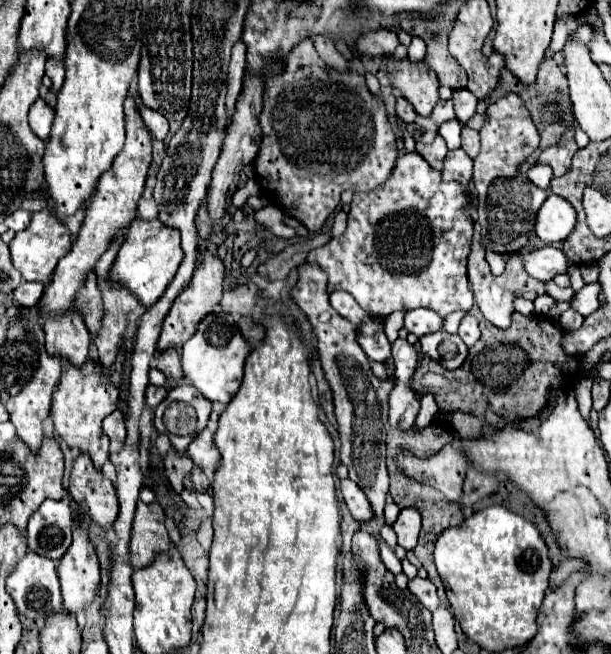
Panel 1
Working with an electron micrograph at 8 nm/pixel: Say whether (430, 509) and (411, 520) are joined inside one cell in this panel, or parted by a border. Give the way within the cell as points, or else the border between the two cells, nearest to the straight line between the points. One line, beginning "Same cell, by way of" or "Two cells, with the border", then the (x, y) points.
Two cells, with the border (401, 508), (415, 508), (421, 514), (422, 517), (421, 532), (418, 538), (417, 546), (414, 548), (414, 550)

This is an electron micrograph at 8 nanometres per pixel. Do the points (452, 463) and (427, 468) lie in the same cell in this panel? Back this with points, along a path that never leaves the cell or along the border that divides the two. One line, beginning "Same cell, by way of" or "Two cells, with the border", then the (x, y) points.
Same cell, by way of (440, 464)

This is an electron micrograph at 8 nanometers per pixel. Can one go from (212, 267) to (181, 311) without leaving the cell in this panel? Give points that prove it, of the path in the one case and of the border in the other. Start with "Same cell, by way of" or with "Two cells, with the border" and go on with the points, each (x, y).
Same cell, by way of (190, 309)

